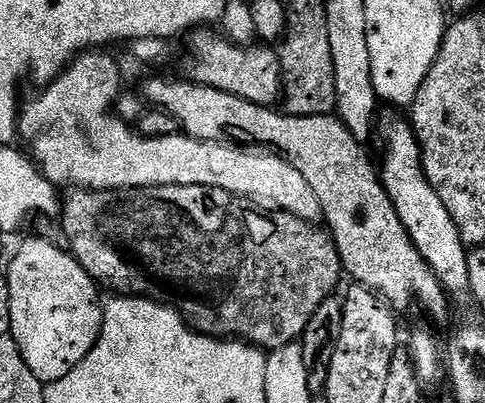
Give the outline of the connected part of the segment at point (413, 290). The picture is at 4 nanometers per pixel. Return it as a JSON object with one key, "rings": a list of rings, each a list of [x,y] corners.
{"rings":[[[152,78],[145,84],[144,90],[142,89],[142,97],[149,107],[165,110],[170,116],[174,116],[174,120],[178,120],[181,131],[187,134],[189,138],[197,138],[203,142],[228,142],[231,140],[233,143],[243,143],[243,138],[249,138],[252,143],[260,148],[267,148],[269,151],[275,152],[281,158],[285,158],[292,164],[294,168],[298,168],[298,172],[302,172],[302,176],[306,176],[306,184],[310,184],[310,188],[314,188],[314,196],[318,196],[318,204],[320,205],[320,213],[323,221],[326,223],[327,229],[330,231],[332,241],[335,242],[338,252],[340,253],[340,265],[343,273],[352,277],[351,281],[358,286],[365,286],[368,290],[373,290],[376,294],[384,299],[387,305],[391,306],[393,311],[401,312],[400,310],[408,310],[412,306],[412,302],[417,302],[430,317],[436,322],[444,322],[448,318],[448,302],[450,303],[450,295],[445,290],[444,285],[438,280],[438,276],[434,276],[434,272],[426,264],[426,260],[422,260],[422,256],[418,252],[418,248],[414,248],[414,244],[408,235],[408,229],[402,224],[402,220],[398,220],[398,212],[394,208],[394,204],[388,199],[388,193],[384,187],[381,175],[372,167],[372,158],[367,154],[365,143],[360,142],[350,132],[350,128],[346,128],[346,124],[340,121],[339,117],[332,114],[323,114],[322,116],[302,116],[299,118],[296,114],[281,112],[276,108],[269,108],[266,106],[259,106],[250,100],[242,100],[237,94],[227,94],[218,88],[210,88],[209,86],[199,86],[196,82],[185,80],[185,82],[175,82],[172,78]]]}

